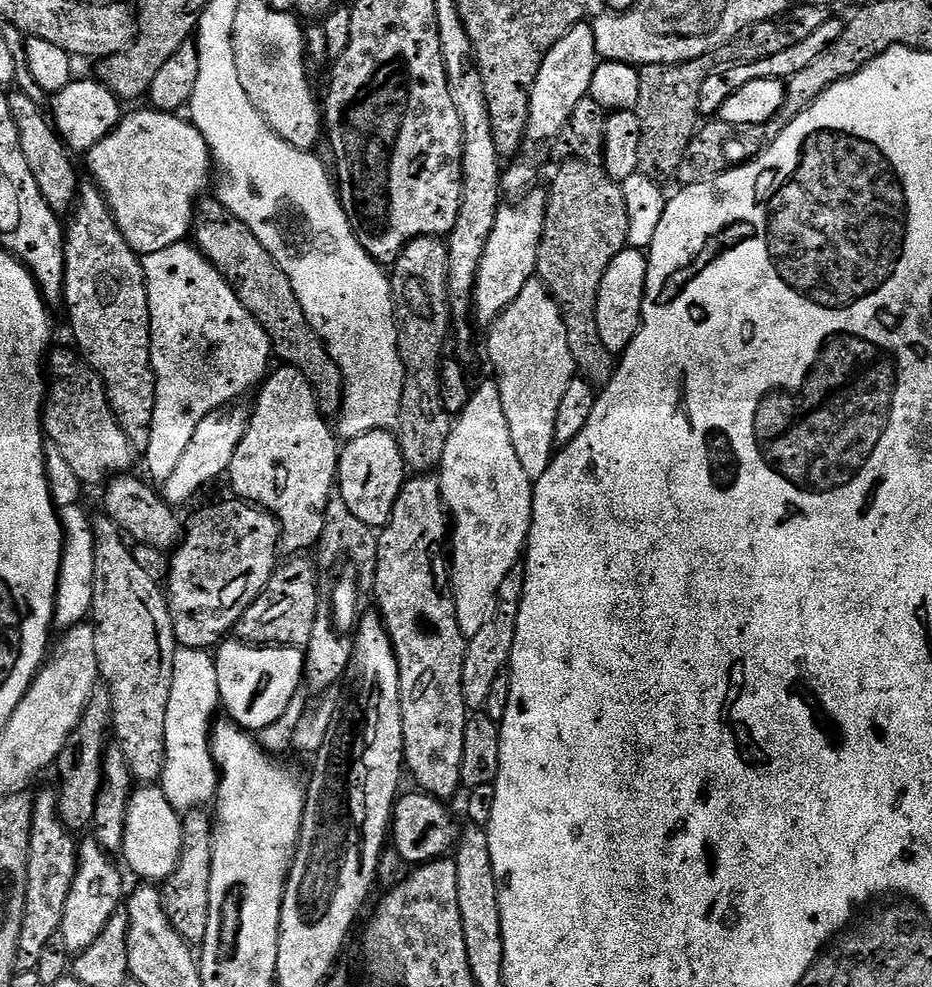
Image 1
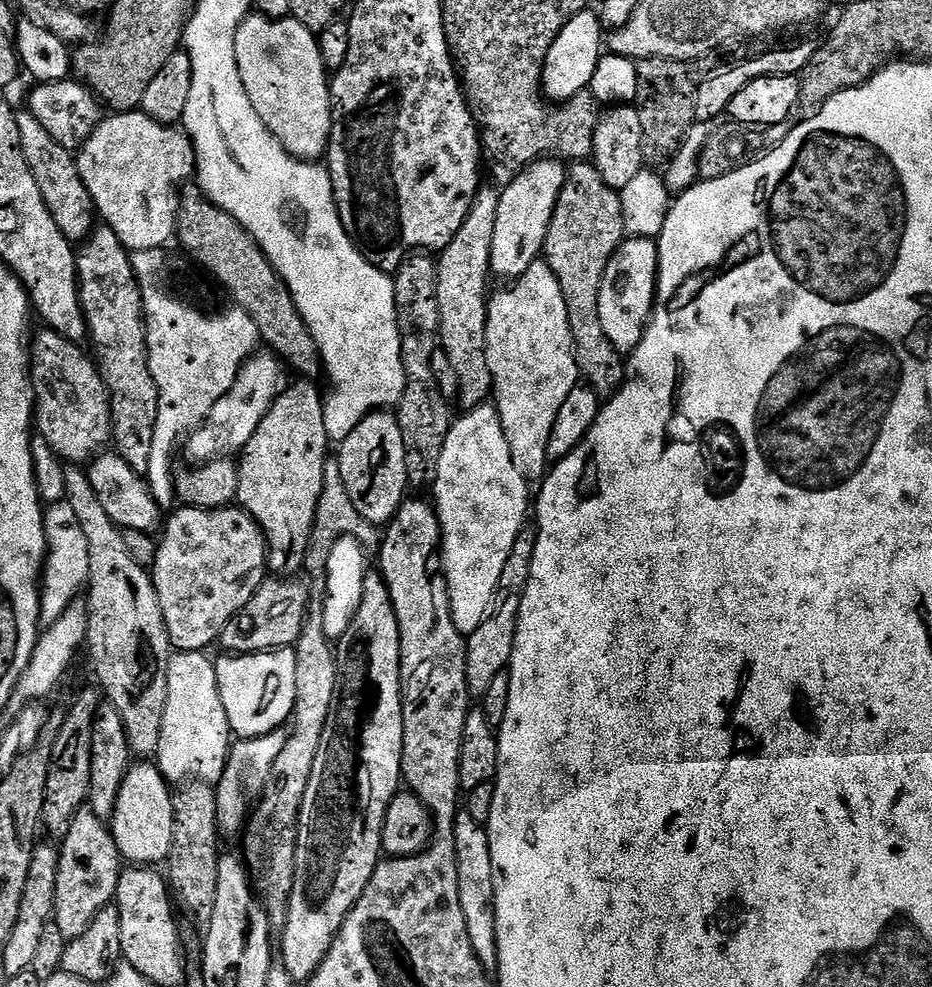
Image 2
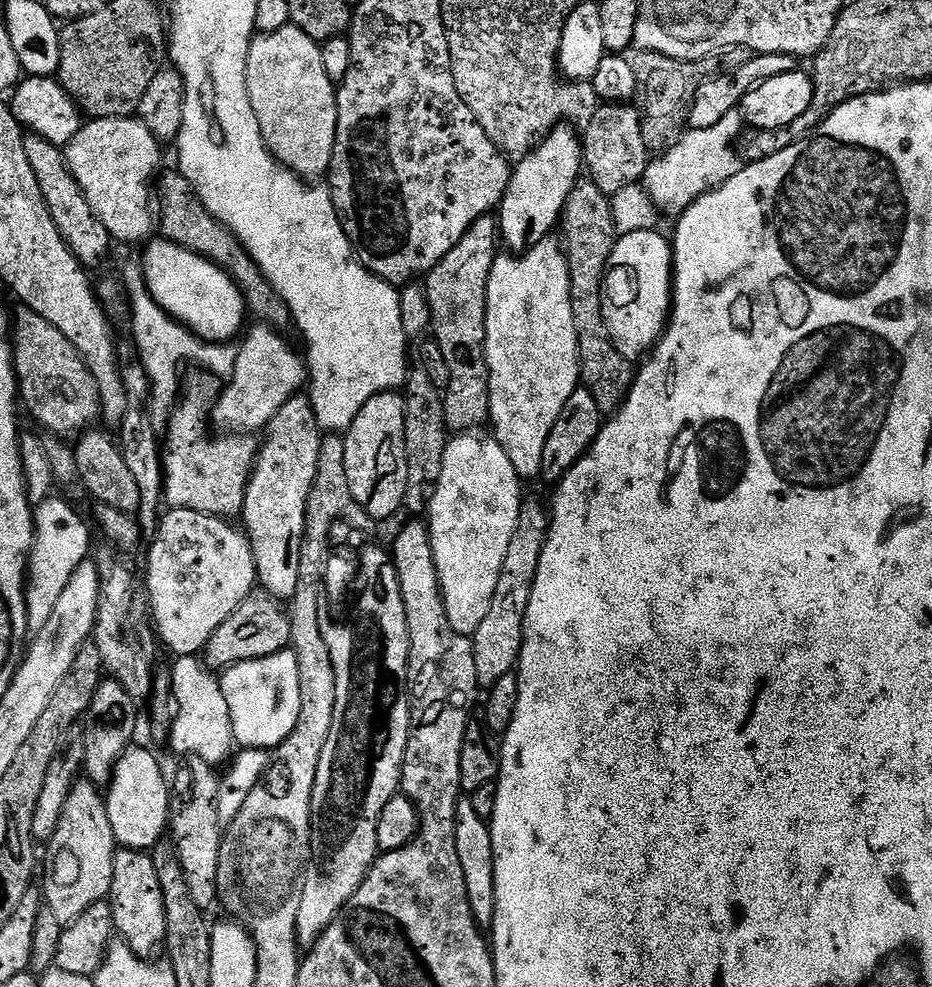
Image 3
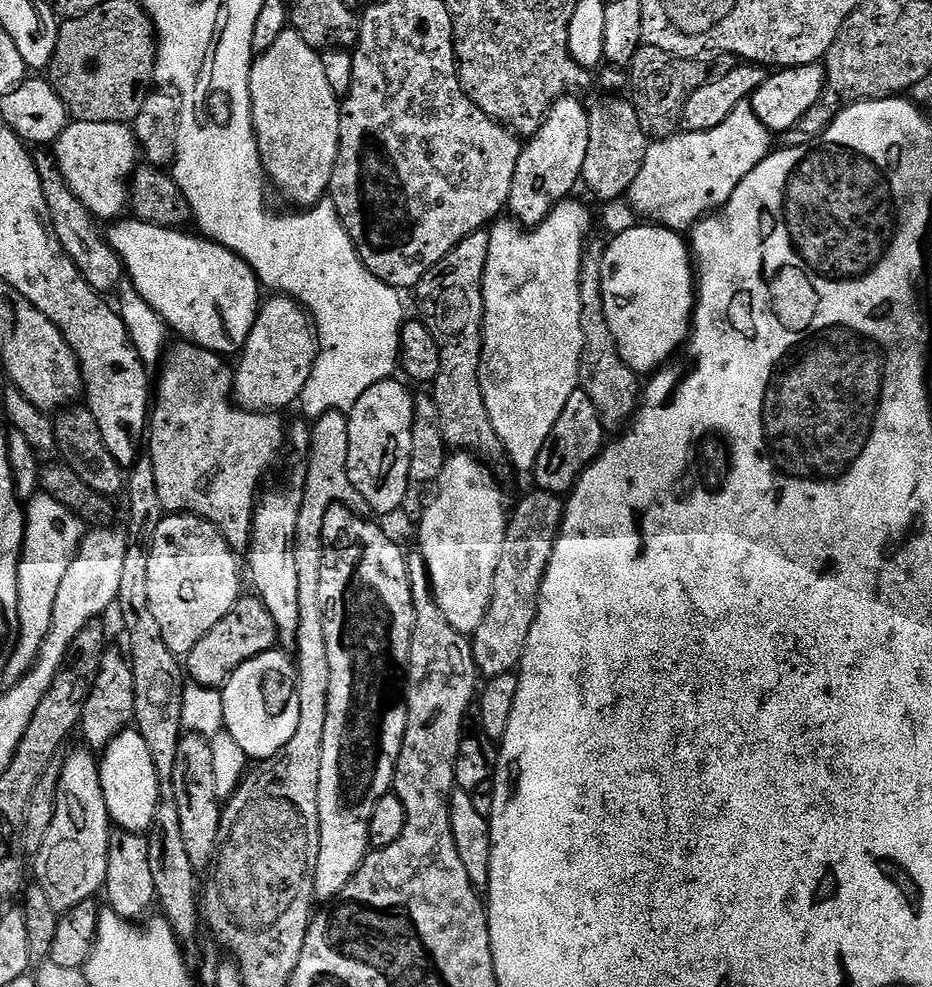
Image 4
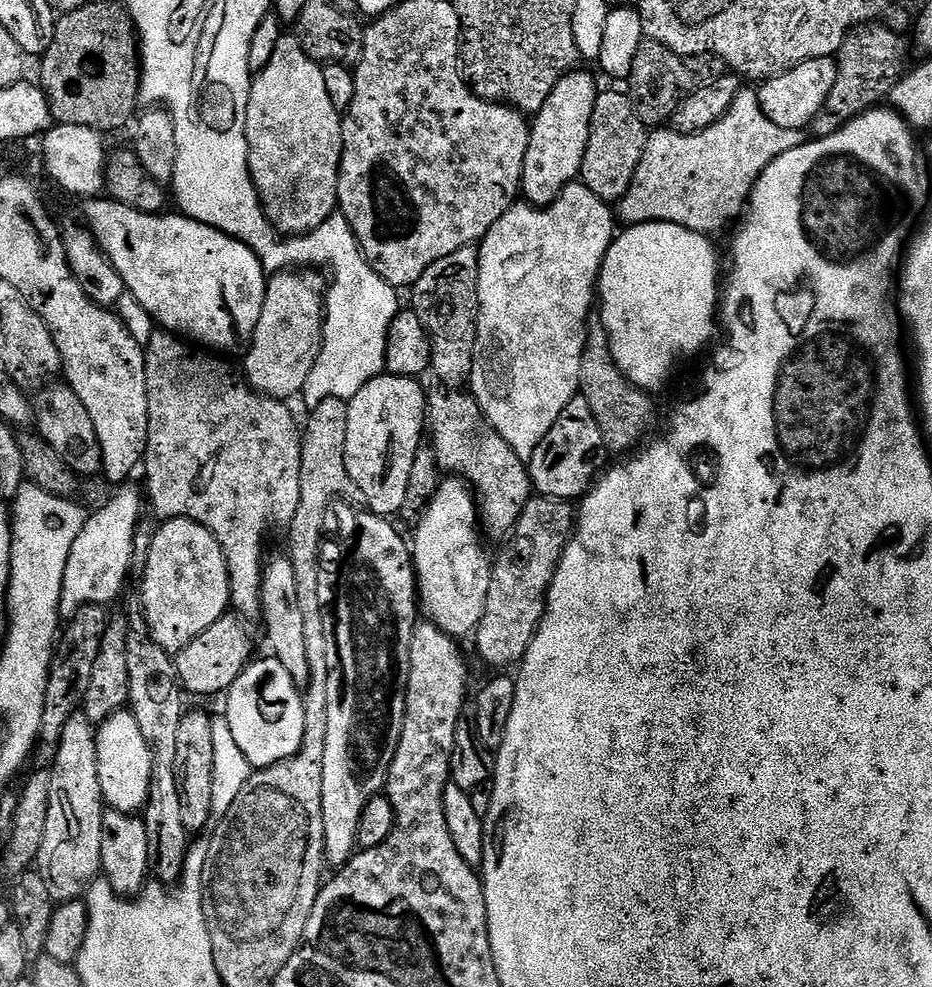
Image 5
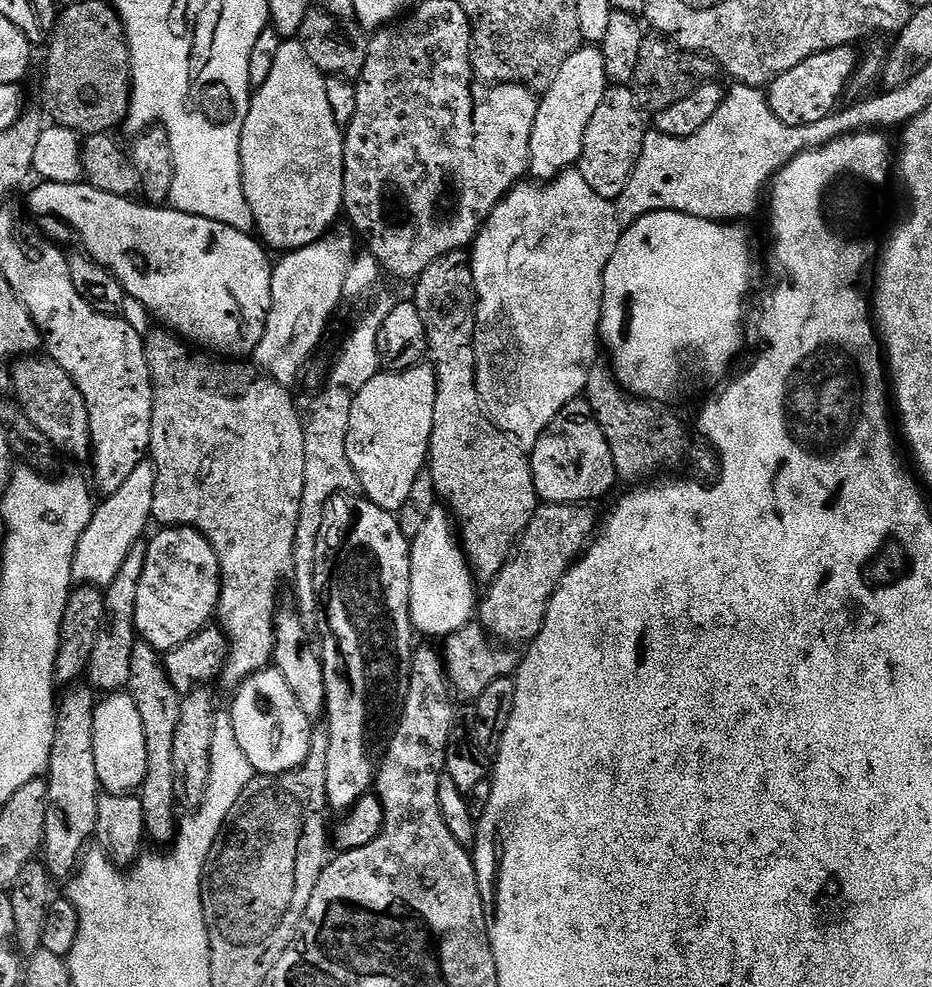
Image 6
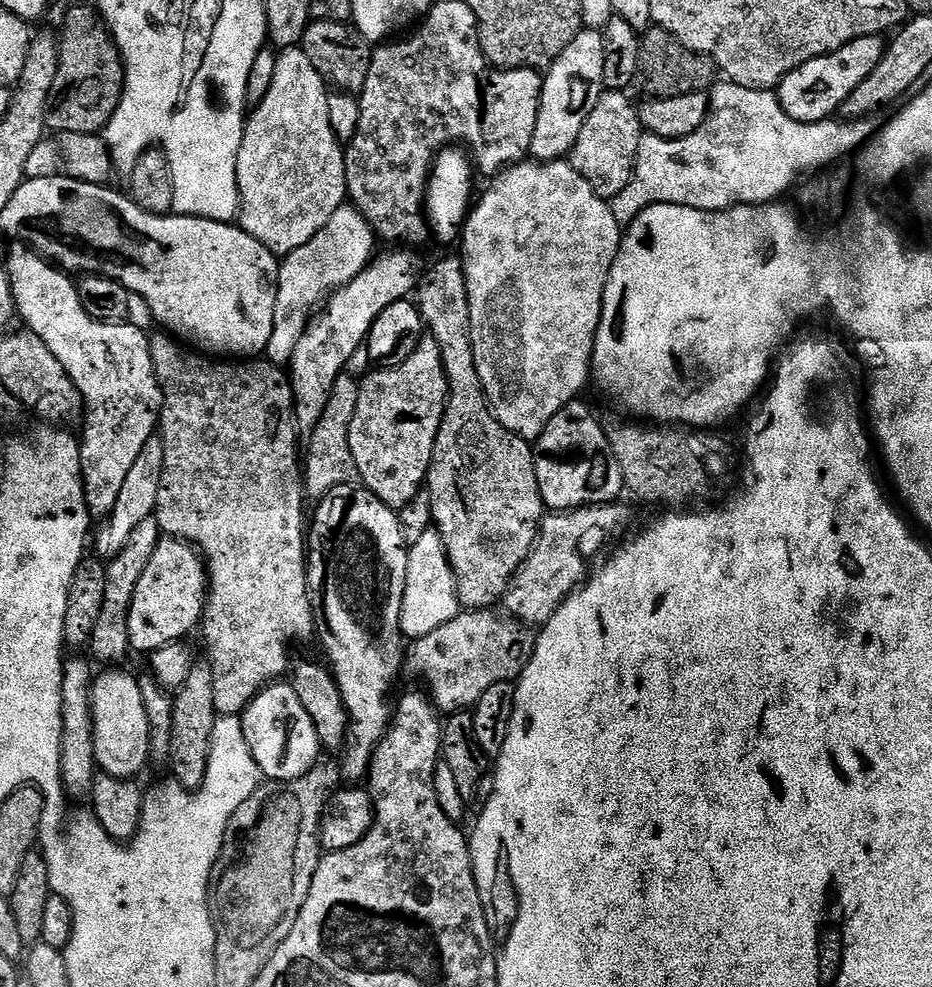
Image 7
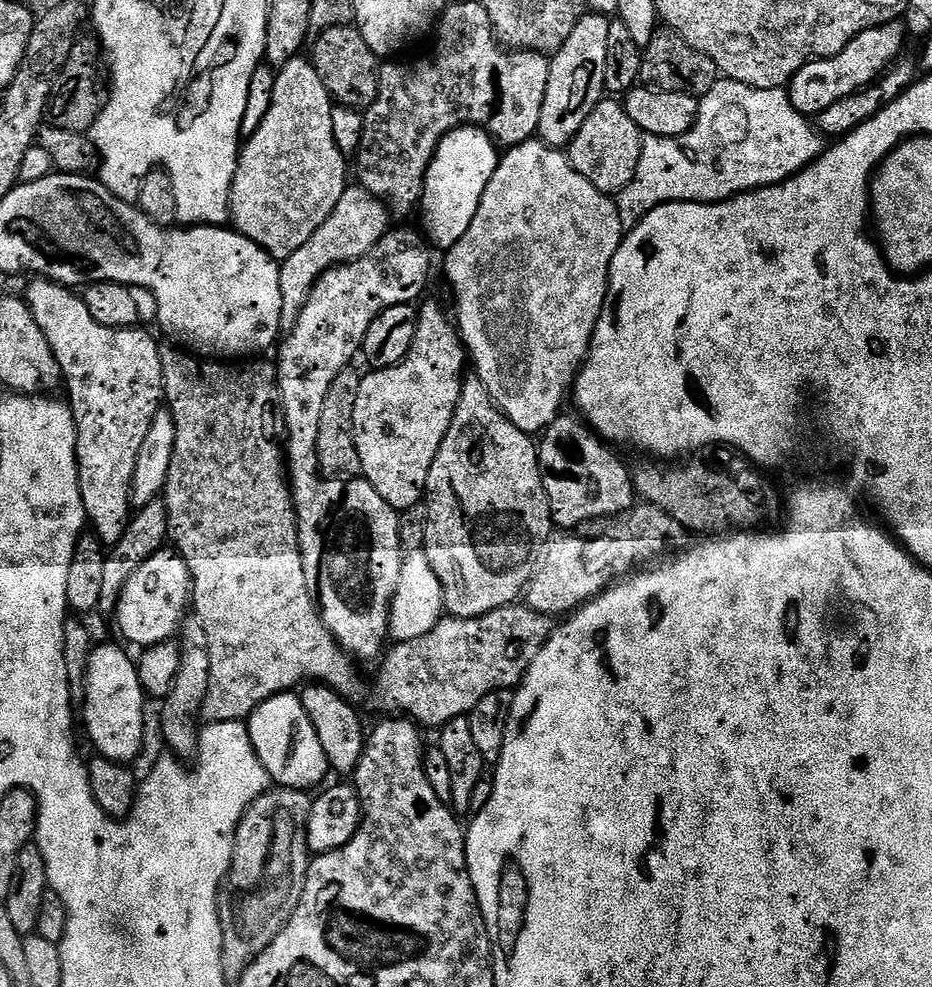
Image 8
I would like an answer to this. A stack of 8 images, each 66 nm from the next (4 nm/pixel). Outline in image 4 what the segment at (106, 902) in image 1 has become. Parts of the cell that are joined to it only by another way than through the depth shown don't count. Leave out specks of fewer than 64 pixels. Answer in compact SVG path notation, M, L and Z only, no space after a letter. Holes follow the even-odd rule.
M79 746L60 764L60 777L56 787L56 805L50 830L42 846L34 854L36 860L35 883L46 890L50 906L56 913L69 912L78 902L93 899L106 882L106 862L110 834L114 825L108 819L106 794L102 794L102 778L97 753Z

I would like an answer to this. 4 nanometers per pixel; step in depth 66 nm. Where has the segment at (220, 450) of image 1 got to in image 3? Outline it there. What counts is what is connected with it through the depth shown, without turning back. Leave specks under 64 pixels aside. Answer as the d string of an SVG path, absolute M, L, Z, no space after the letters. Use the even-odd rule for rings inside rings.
M265 324L255 326L237 347L235 368L212 410L213 427L226 434L254 434L260 428L265 429L274 414L297 395L308 380L303 355L299 355L279 331Z

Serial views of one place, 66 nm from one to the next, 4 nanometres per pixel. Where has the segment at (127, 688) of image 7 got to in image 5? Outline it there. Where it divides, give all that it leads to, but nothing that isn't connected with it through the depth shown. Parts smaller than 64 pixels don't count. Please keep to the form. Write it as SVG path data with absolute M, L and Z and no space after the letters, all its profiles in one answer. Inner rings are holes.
M130 710L110 714L96 729L98 750L98 782L102 786L104 803L119 812L139 813L148 800L152 781L152 755L146 738L142 738L142 726Z

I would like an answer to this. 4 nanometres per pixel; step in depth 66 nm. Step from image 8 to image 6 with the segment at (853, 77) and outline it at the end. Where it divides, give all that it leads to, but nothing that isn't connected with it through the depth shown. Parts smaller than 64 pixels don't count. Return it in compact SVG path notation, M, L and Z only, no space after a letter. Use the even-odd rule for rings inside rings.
M852 46L826 50L822 54L806 58L806 62L798 62L794 70L786 70L786 74L767 85L766 95L770 110L774 110L774 114L778 114L782 122L786 122L786 126L801 128L804 124L822 122L822 118L826 118L841 103L840 95L846 92L852 75L856 73L856 50Z

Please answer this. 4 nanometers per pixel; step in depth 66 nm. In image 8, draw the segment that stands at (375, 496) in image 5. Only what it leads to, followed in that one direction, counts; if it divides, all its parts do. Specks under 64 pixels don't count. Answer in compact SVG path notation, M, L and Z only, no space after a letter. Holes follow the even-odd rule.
M421 303L418 308L418 326L414 334L414 346L410 346L410 354L406 354L406 358L402 362L398 362L389 368L378 368L369 371L367 375L361 379L358 386L358 402L354 406L354 442L358 450L358 458L360 459L360 472L363 479L370 482L370 486L374 486L374 490L378 490L378 494L382 494L382 498L391 508L403 510L421 503L425 499L426 493L424 487L430 478L430 466L434 466L434 454L438 454L438 446L442 446L442 438L446 438L446 434L450 430L450 422L454 418L454 410L460 401L460 386L464 372L464 360L466 364L466 349L463 340L460 339L460 333L457 325L439 308L436 304Z

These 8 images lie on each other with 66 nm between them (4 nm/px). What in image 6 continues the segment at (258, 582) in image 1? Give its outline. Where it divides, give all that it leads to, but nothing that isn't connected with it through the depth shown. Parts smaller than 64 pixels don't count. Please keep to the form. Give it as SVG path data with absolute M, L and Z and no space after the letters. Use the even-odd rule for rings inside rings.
M193 528L159 529L153 540L147 541L148 553L142 570L142 582L138 582L138 602L134 610L136 634L143 643L163 654L182 646L196 632L209 627L208 620L217 615L220 606L220 559L208 539Z

